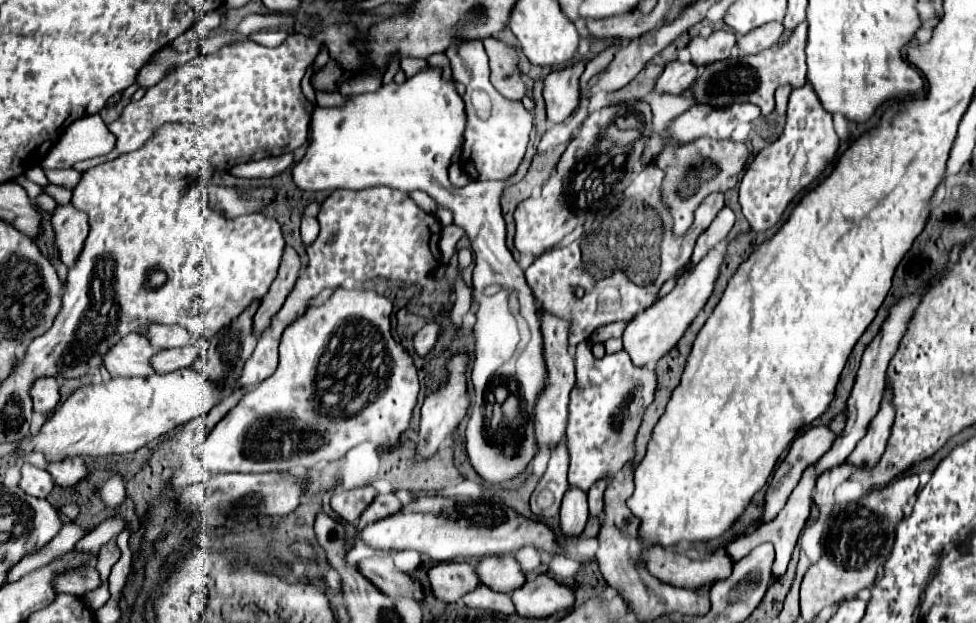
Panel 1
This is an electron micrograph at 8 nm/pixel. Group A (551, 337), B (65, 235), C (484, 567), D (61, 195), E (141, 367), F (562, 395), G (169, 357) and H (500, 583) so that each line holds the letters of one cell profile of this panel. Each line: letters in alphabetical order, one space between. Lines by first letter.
A F
B
C H
D
E
G

